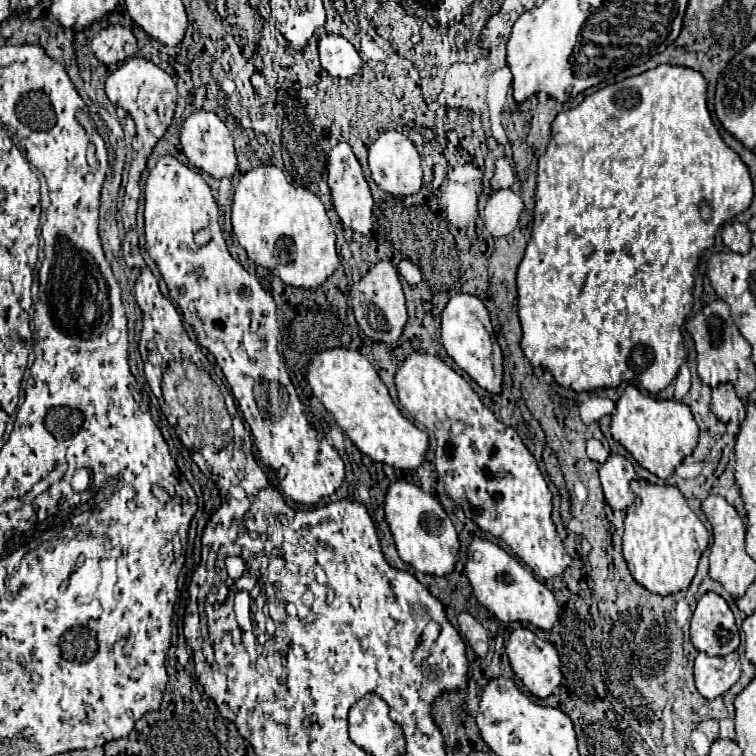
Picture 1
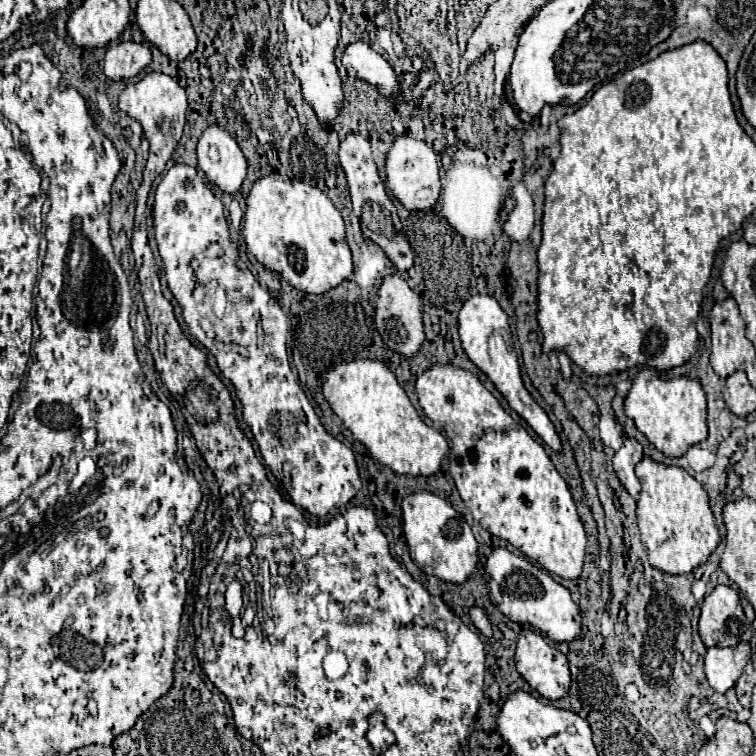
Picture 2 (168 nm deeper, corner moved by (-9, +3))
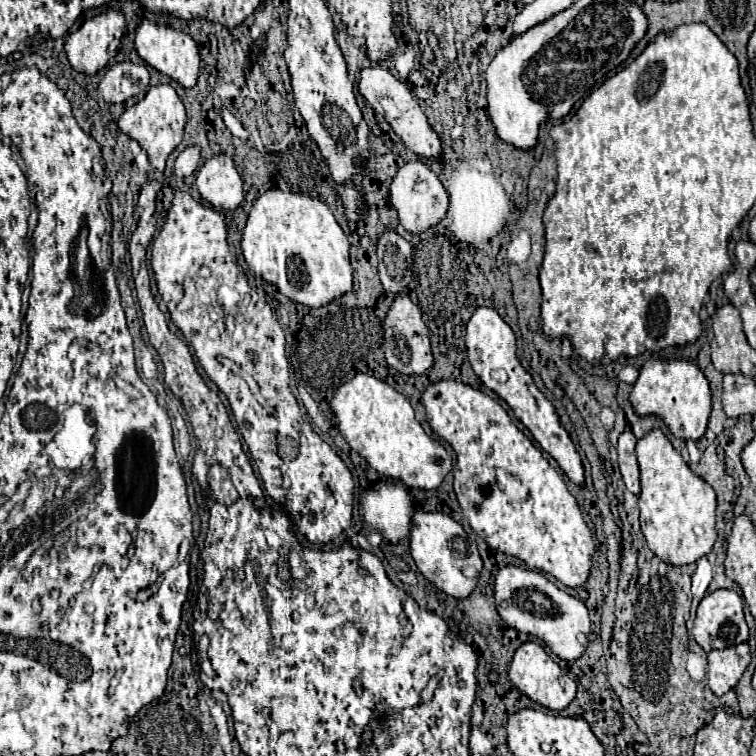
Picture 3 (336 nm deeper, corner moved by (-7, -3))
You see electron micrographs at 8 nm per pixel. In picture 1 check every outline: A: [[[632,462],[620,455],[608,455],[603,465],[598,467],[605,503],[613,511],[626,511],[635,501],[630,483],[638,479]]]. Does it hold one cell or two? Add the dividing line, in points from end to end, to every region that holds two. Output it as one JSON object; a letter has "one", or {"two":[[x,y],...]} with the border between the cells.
{"A":"one"}

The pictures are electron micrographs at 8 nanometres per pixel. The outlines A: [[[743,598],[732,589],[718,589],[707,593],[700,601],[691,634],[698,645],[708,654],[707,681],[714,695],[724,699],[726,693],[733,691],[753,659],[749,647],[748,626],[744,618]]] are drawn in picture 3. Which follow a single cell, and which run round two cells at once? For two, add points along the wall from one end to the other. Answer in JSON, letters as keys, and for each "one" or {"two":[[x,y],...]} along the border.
{"A":{"two":[[746,642],[710,650],[707,653]]}}

